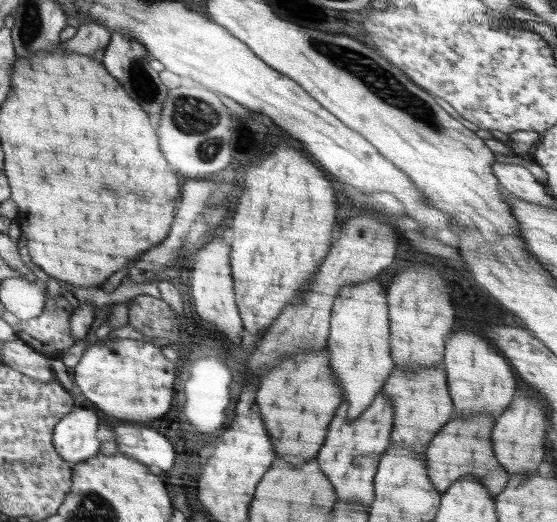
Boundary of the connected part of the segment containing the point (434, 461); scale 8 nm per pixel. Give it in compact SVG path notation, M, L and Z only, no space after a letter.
M482 412L466 416L466 418L452 417L433 436L424 453L426 454L428 478L441 495L458 478L466 475L476 476L491 493L493 500L495 500L496 495L504 490L510 476L508 476L506 469L496 460L493 451L491 432L494 425L494 416Z

